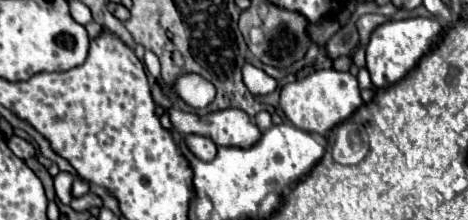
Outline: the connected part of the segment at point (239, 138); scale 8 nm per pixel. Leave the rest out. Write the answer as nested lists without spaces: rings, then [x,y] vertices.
[[[176,107],[168,109],[174,127],[182,135],[198,133],[210,137],[220,147],[240,147],[248,149],[256,145],[262,137],[260,127],[242,109],[224,109],[208,113],[204,117],[194,113],[184,113]]]

